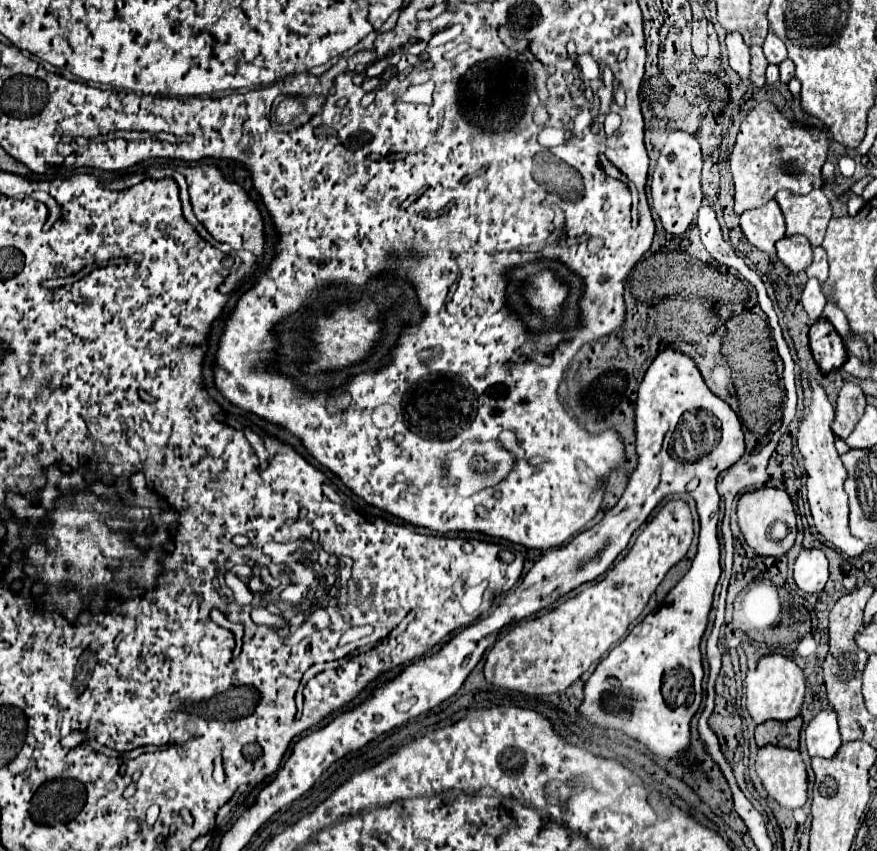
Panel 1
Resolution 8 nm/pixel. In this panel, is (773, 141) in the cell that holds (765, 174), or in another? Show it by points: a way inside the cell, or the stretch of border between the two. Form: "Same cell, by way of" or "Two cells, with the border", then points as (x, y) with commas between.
Same cell, by way of (766, 157)

